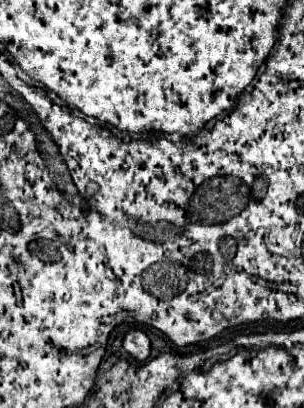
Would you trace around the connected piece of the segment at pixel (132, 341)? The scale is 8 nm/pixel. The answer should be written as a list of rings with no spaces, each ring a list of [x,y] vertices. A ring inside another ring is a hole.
[[[130,330],[126,336],[124,336],[124,342],[122,342],[124,350],[138,362],[144,362],[150,354],[150,340],[144,332],[140,330]]]

